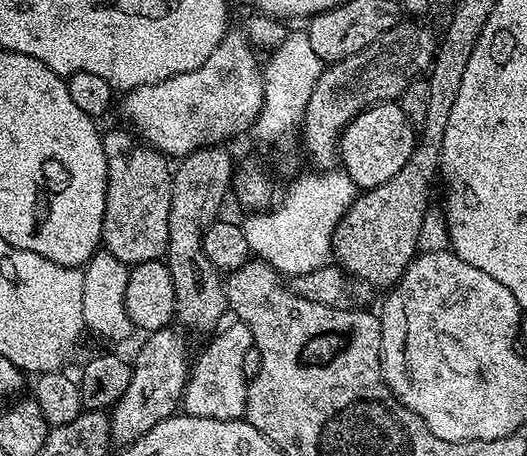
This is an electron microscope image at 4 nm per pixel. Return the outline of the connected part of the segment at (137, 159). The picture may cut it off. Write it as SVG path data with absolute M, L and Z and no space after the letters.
M130 130L102 132L107 162L107 192L102 246L117 261L134 265L163 259L169 241L169 205L173 167L163 152L148 147Z

